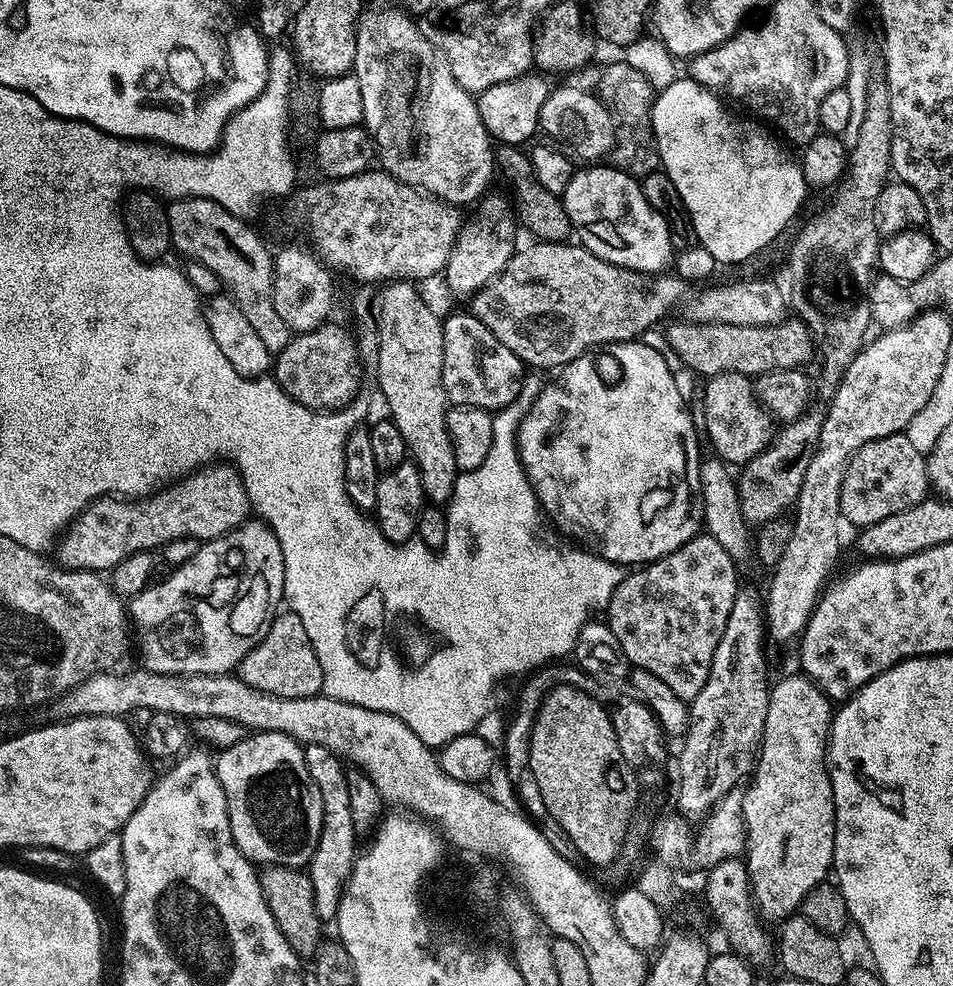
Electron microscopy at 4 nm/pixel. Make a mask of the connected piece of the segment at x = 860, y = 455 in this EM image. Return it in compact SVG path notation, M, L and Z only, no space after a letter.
M896 432L886 438L878 438L866 442L852 456L846 474L842 478L842 494L840 495L840 515L845 521L859 526L867 526L874 522L882 522L882 518L890 518L890 514L898 514L910 510L910 506L918 506L929 499L930 477L925 453L904 432Z

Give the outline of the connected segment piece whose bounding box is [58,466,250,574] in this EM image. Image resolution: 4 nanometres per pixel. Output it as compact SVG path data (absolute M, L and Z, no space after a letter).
M205 466L199 472L191 473L147 498L137 499L140 500L137 504L127 504L120 499L124 498L97 498L76 517L58 544L58 549L60 548L58 560L63 567L83 568L89 572L104 574L116 568L128 556L163 549L164 545L174 538L189 536L201 542L217 540L219 536L239 528L250 516L246 486L242 482L240 473L232 466Z

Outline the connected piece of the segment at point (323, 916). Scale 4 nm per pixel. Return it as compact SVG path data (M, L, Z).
M309 744L304 748L306 770L310 770L310 778L314 778L314 786L318 786L318 794L322 794L322 830L320 841L306 865L310 882L314 886L314 910L321 922L335 921L340 899L352 865L356 863L358 834L354 830L354 822L350 818L350 794L346 794L345 765L336 753L326 750L326 746Z

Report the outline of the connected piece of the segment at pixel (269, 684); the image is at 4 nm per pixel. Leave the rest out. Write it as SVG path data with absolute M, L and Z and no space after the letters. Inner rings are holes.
M290 610L277 615L270 626L266 638L250 654L246 654L240 663L238 675L241 680L258 690L266 690L266 694L278 694L282 698L310 698L323 693L322 666L318 666L318 654L314 654L314 646L306 634L306 626L302 626L302 618Z

